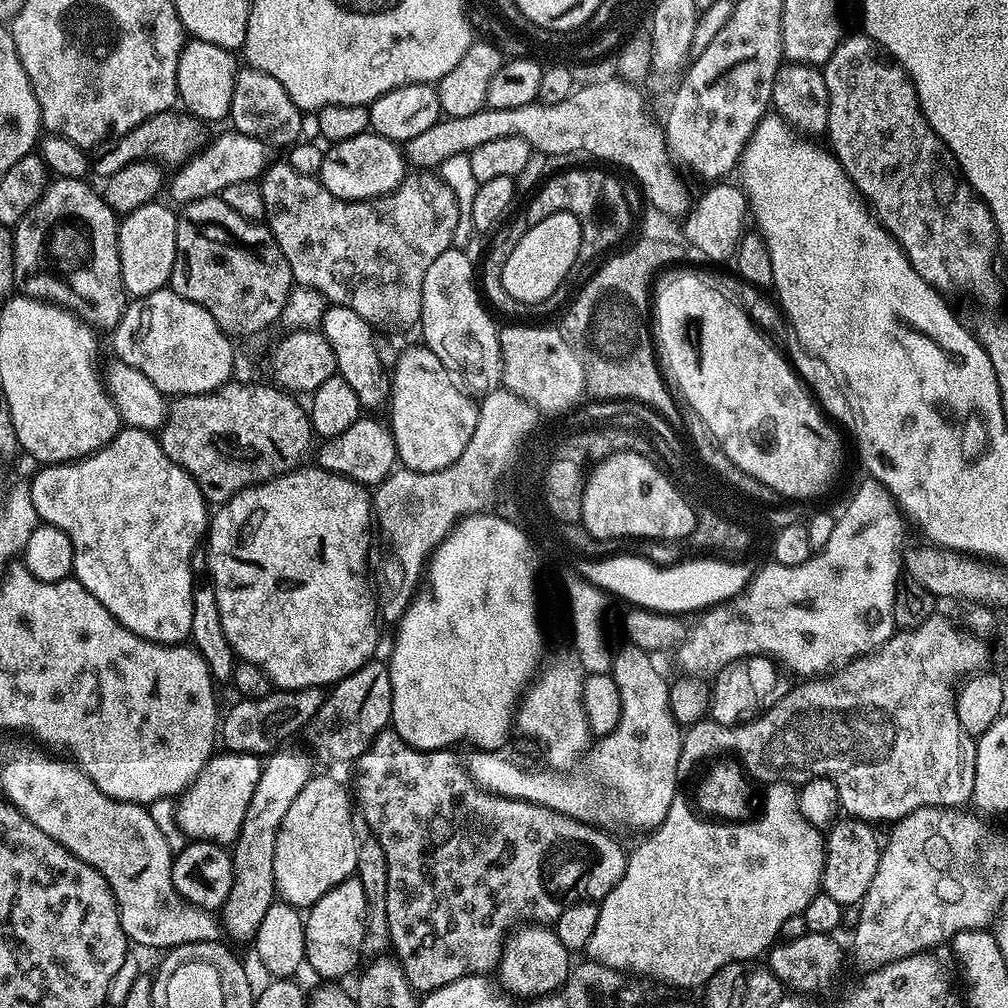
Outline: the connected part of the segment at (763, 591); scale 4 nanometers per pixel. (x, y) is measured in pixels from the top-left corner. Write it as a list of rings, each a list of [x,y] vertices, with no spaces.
[[[864,478],[852,501],[845,506],[844,513],[836,516],[830,542],[826,542],[824,548],[802,562],[802,566],[768,562],[761,572],[753,575],[744,591],[721,604],[712,605],[699,617],[701,620],[696,625],[691,625],[678,649],[683,671],[690,676],[708,678],[743,656],[762,656],[793,668],[800,678],[820,678],[845,668],[860,656],[875,652],[891,638],[896,628],[894,594],[902,579],[906,555],[904,539],[908,536],[904,522],[906,516],[886,486],[877,480]]]

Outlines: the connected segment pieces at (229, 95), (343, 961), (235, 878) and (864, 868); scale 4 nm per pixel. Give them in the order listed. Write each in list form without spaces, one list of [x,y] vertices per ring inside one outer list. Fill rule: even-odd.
[[[192,38],[185,43],[178,58],[176,94],[179,103],[191,115],[205,122],[229,119],[234,98],[234,82],[238,71],[238,63],[236,64],[232,56],[235,55],[229,49],[214,46],[214,42]]]
[[[353,874],[326,890],[326,894],[307,909],[303,922],[307,967],[312,967],[321,976],[321,981],[340,982],[338,980],[355,970],[360,960],[359,948],[365,947],[366,890],[362,890],[362,882]]]
[[[277,750],[263,761],[258,786],[254,786],[254,798],[250,798],[250,806],[246,806],[246,818],[242,818],[242,830],[230,848],[232,885],[222,909],[222,932],[225,937],[229,936],[229,941],[237,940],[240,944],[255,941],[266,910],[277,899],[274,842],[286,810],[290,810],[302,786],[314,775],[311,764],[300,753],[284,751]]]
[[[841,818],[827,829],[822,891],[830,894],[834,902],[845,906],[859,905],[866,890],[870,890],[870,882],[878,870],[878,858],[882,847],[881,841],[876,841],[876,832],[872,828],[875,827],[866,820]]]

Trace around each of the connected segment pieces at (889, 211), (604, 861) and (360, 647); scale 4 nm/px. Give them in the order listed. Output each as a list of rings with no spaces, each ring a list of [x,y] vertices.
[[[867,34],[860,36],[849,35],[840,41],[840,45],[832,51],[832,56],[822,66],[826,90],[828,91],[828,126],[826,129],[827,143],[830,145],[830,151],[836,160],[846,170],[846,174],[854,182],[854,186],[859,190],[861,196],[868,201],[871,209],[876,214],[876,219],[888,229],[888,233],[893,236],[900,244],[900,248],[906,254],[910,266],[918,270],[918,274],[924,279],[931,288],[937,292],[951,296],[960,292],[970,296],[976,296],[986,302],[992,308],[1000,304],[1000,299],[1004,296],[1004,284],[1000,281],[1000,276],[994,270],[996,254],[998,255],[999,233],[996,230],[996,223],[992,217],[991,210],[987,204],[977,196],[976,192],[968,185],[968,180],[963,172],[960,171],[958,162],[954,154],[942,142],[942,138],[930,126],[930,122],[924,117],[924,111],[920,109],[920,99],[916,93],[916,88],[908,73],[895,62],[889,62],[882,55],[882,49],[876,41],[870,39]]]
[[[391,730],[379,732],[372,745],[354,761],[356,768],[356,792],[354,788],[354,804],[364,815],[371,835],[382,846],[382,854],[386,854],[386,918],[390,926],[390,948],[394,950],[395,959],[408,979],[408,984],[417,993],[427,994],[454,982],[463,976],[484,976],[497,971],[500,958],[504,955],[504,946],[510,933],[517,926],[541,925],[552,926],[562,910],[571,904],[599,902],[605,900],[618,886],[622,874],[628,865],[625,849],[620,849],[619,839],[613,838],[607,831],[601,830],[583,820],[575,820],[572,816],[564,816],[561,812],[550,810],[546,806],[531,804],[529,800],[511,800],[505,796],[496,796],[485,791],[472,779],[465,761],[455,756],[455,751],[423,752],[411,748],[399,734]]]
[[[319,466],[294,468],[285,476],[274,476],[264,484],[244,488],[238,495],[231,496],[226,504],[219,505],[211,517],[206,533],[206,551],[208,572],[218,594],[218,614],[222,614],[222,630],[226,630],[226,638],[233,653],[240,660],[254,662],[254,666],[262,669],[280,690],[334,686],[373,659],[377,655],[376,643],[380,640],[380,628],[376,625],[378,600],[374,595],[373,585],[372,588],[368,585],[368,547],[372,544],[372,536],[374,540],[374,500],[369,489],[357,480],[340,476],[337,472],[328,472]]]

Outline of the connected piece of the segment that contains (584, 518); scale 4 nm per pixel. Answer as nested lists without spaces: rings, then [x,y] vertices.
[[[616,452],[605,456],[595,465],[592,473],[587,473],[583,481],[581,494],[581,521],[583,531],[597,540],[618,539],[620,537],[648,537],[658,540],[677,540],[678,535],[688,532],[692,526],[692,514],[685,507],[683,500],[676,492],[653,471],[655,463],[647,460],[647,455],[639,452]]]

